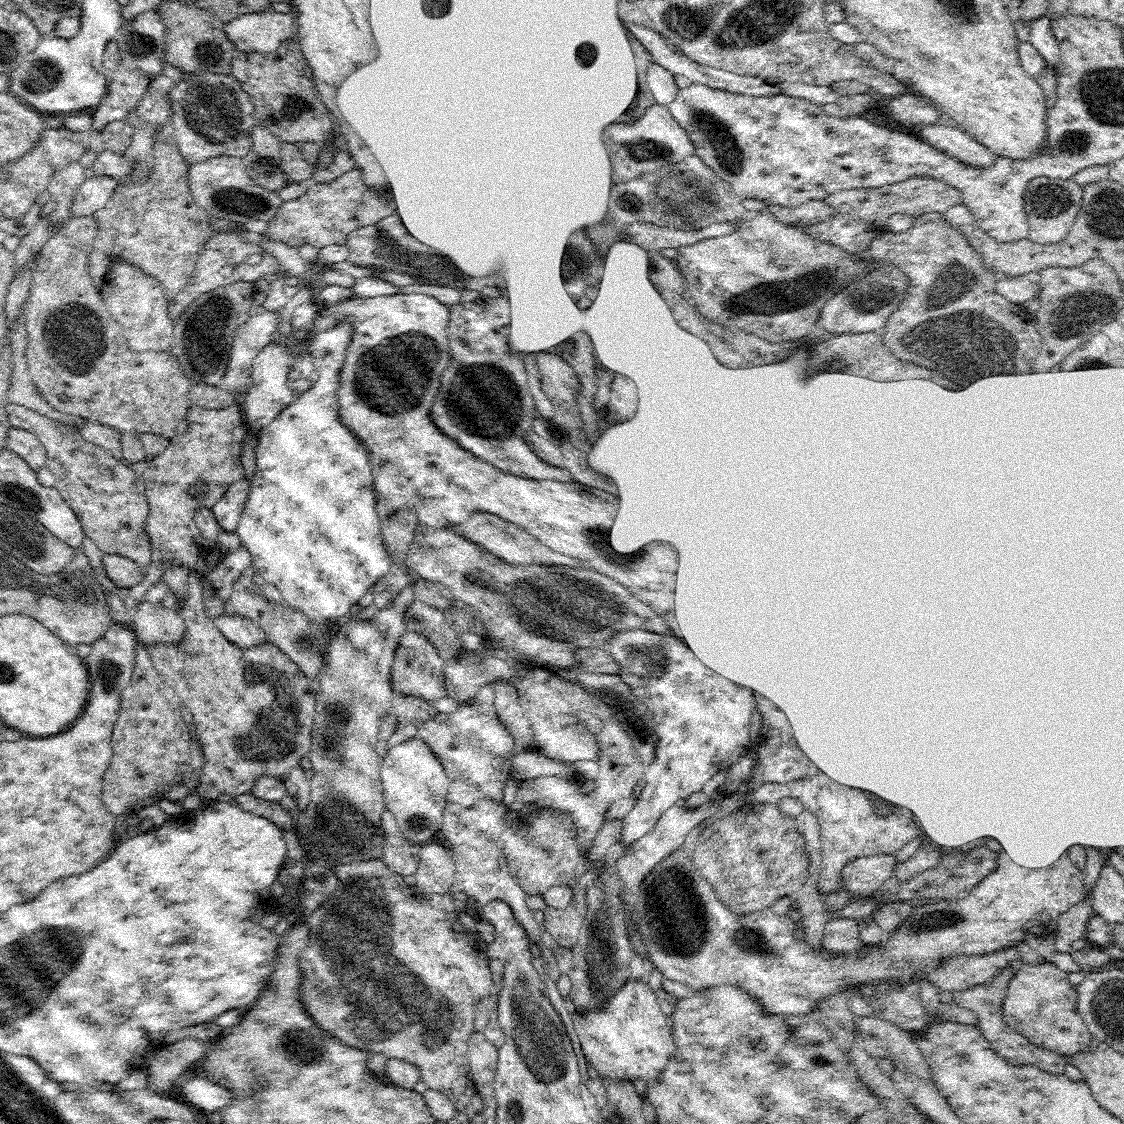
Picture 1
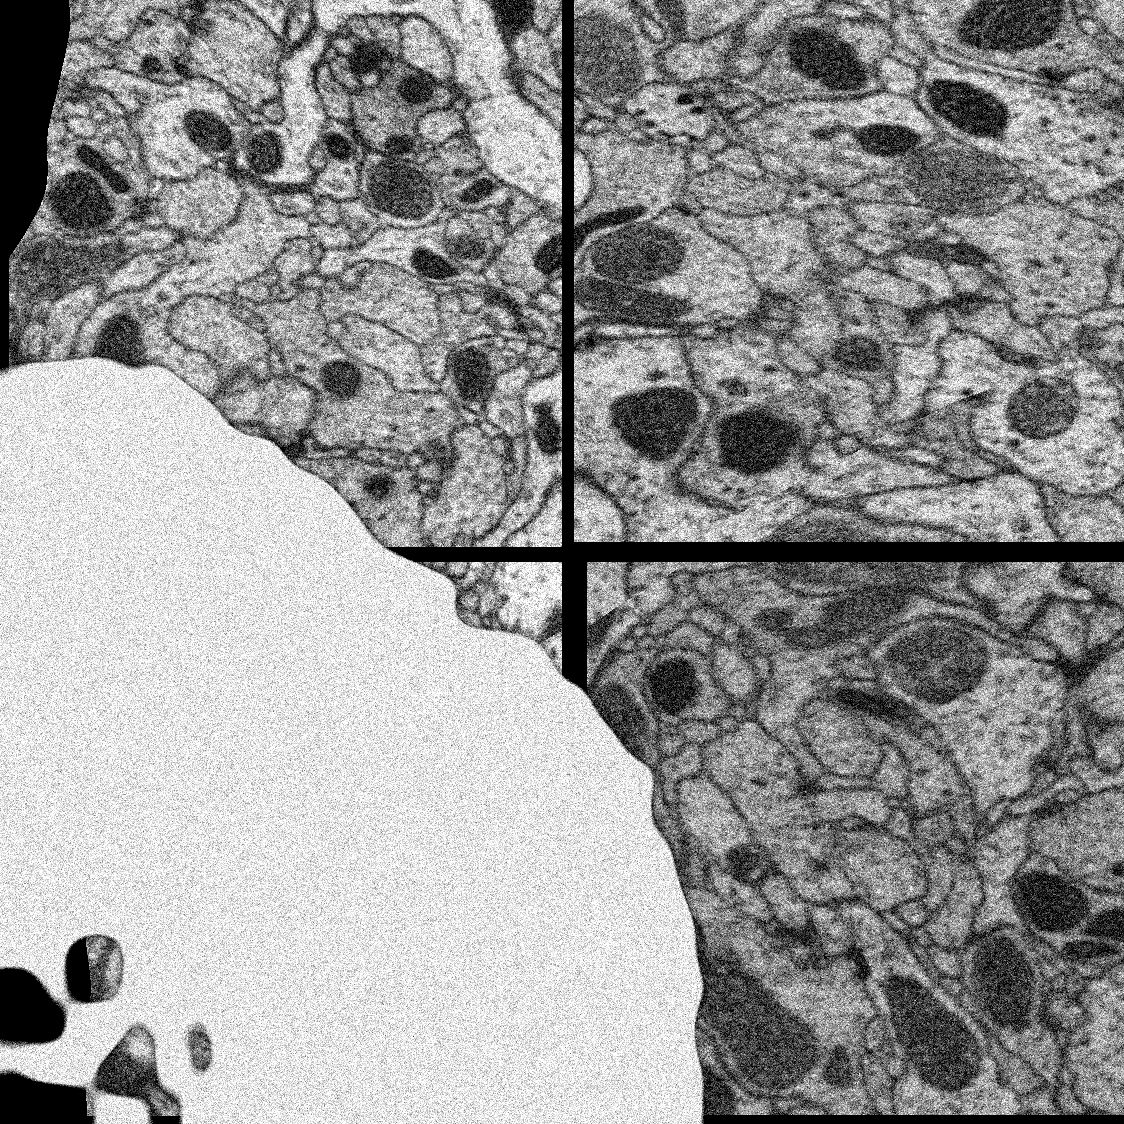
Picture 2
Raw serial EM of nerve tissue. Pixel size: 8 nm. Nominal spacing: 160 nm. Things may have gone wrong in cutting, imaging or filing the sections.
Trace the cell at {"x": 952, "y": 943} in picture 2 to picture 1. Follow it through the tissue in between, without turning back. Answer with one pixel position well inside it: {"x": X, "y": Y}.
{"x": 565, "y": 926}

